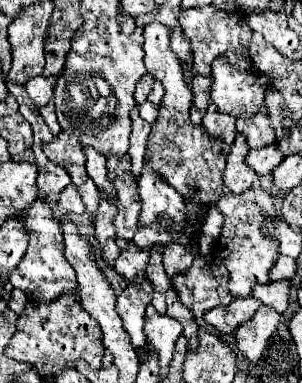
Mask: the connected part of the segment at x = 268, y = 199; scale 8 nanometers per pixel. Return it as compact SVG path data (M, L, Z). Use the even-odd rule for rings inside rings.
M248 189L240 195L234 195L232 191L224 191L222 197L218 199L218 209L224 215L224 225L220 239L214 245L214 253L220 257L222 265L228 269L230 279L228 279L228 291L232 297L250 297L252 287L258 283L268 283L268 271L274 265L278 253L278 243L274 237L262 235L258 229L262 227L262 215L260 211L266 209L268 215L276 217L276 207L274 207L274 197L266 193L264 189Z

